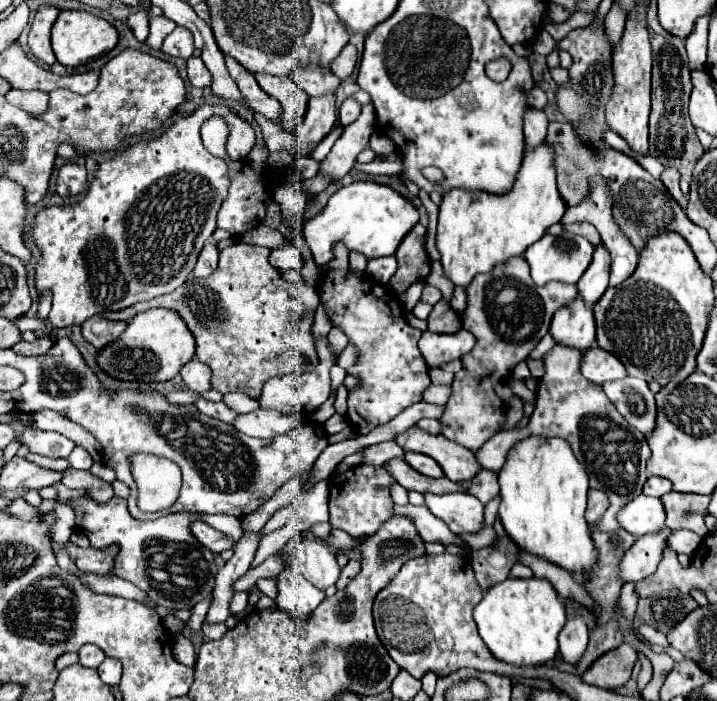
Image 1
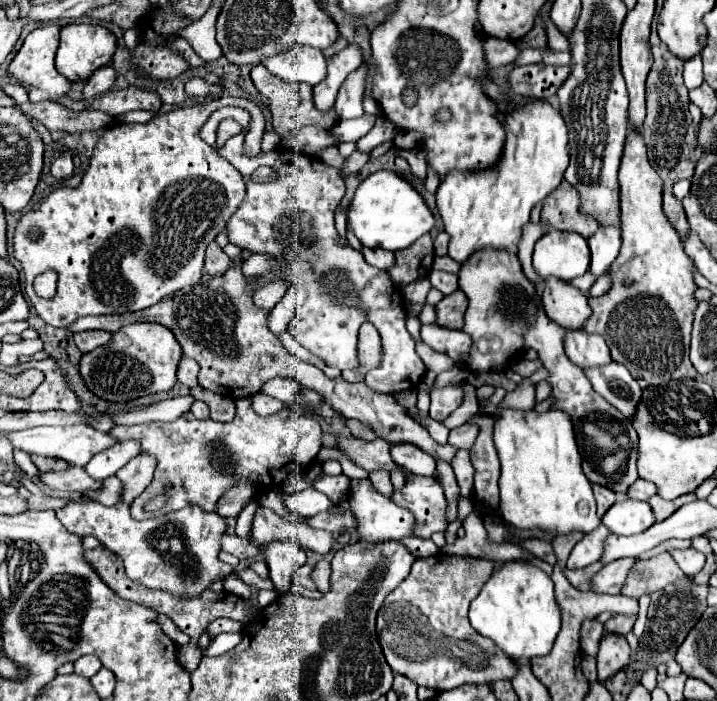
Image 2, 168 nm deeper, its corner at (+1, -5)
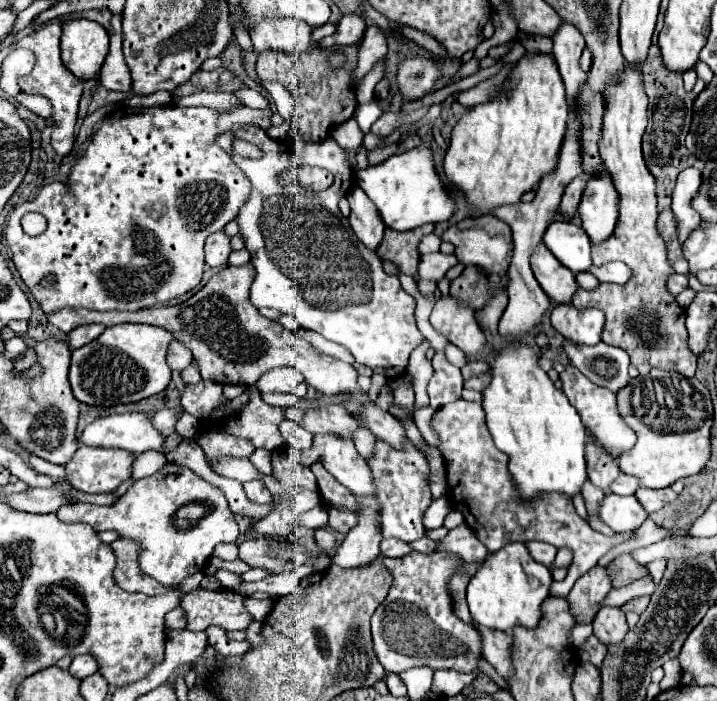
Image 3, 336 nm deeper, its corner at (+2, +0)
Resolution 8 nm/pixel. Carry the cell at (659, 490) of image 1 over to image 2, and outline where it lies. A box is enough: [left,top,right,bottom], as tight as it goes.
[627,480,657,500]

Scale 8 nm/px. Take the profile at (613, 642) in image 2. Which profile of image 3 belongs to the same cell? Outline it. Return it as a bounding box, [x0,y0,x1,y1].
[592,607,628,647]

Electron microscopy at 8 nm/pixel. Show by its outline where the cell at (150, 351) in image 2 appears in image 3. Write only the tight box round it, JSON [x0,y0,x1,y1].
[70,323,172,407]

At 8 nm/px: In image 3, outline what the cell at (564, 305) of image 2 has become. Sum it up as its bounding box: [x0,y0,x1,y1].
[532,243,578,305]

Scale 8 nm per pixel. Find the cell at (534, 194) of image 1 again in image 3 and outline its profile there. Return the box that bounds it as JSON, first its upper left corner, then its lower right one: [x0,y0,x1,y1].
[444,55,568,219]

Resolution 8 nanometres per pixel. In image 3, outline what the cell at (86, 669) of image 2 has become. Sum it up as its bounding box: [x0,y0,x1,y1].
[68,655,98,679]

